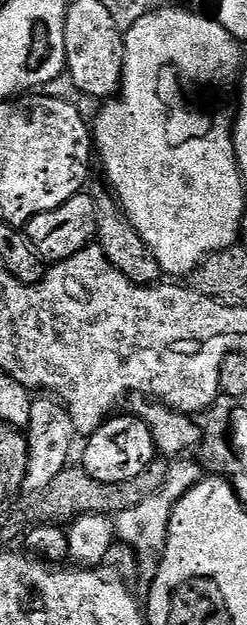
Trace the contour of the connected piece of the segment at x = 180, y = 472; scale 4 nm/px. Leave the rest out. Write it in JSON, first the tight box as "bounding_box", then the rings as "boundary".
{"bounding_box":[115,458,205,599],"boundary":[[[180,458],[172,461],[169,465],[168,478],[164,482],[163,488],[150,499],[143,500],[138,507],[125,510],[116,515],[115,534],[129,546],[131,546],[137,556],[137,586],[135,592],[140,599],[148,599],[151,584],[154,583],[155,576],[158,575],[159,564],[165,554],[166,544],[169,539],[170,518],[173,515],[175,504],[186,492],[195,484],[201,482],[205,476],[204,467],[192,458]]]}

